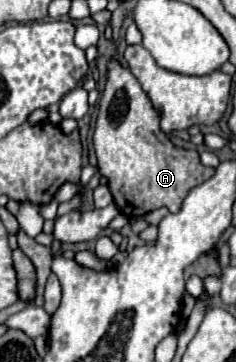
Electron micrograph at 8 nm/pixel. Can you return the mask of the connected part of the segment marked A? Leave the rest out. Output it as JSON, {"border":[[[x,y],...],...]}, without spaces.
{"border":[[[116,61],[108,65],[108,81],[94,127],[94,149],[98,171],[108,179],[108,189],[120,213],[128,217],[140,217],[160,207],[176,213],[180,211],[188,191],[214,175],[212,167],[204,167],[200,163],[198,151],[180,149],[166,137],[160,129],[160,115],[152,101],[136,77]]]}

